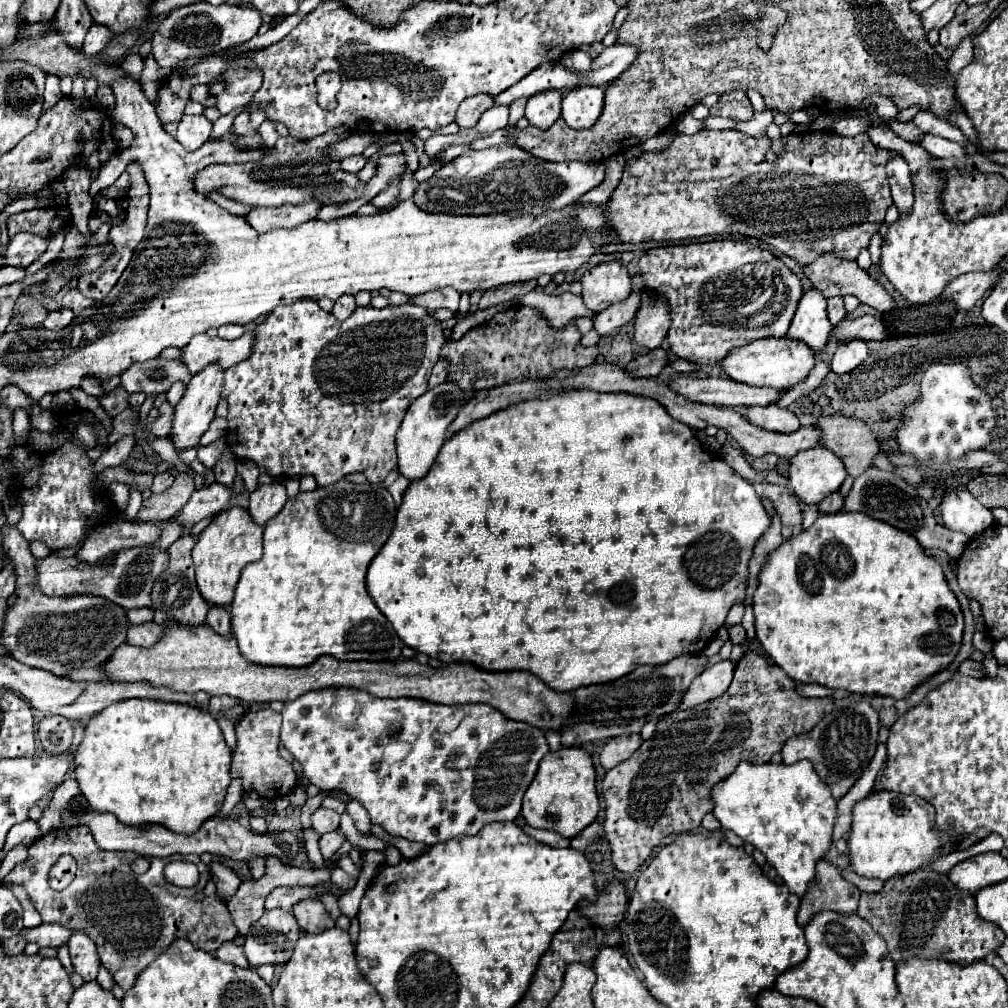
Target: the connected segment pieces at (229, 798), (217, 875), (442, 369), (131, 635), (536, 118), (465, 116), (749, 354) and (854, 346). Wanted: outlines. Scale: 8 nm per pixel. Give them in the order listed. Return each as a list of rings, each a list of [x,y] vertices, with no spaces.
[[[234,780],[230,786],[228,786],[228,794],[226,794],[226,800],[224,800],[224,806],[222,810],[218,812],[218,818],[228,818],[228,814],[232,812],[232,808],[242,800],[242,788],[240,788],[240,782]]]
[[[218,862],[212,864],[212,880],[214,880],[218,892],[224,894],[224,896],[232,896],[236,892],[236,888],[240,886],[240,882],[242,882],[236,876],[234,870],[230,870],[230,868],[226,868],[226,866],[218,864]]]
[[[440,358],[438,362],[436,362],[436,366],[434,366],[434,370],[432,370],[432,376],[430,376],[430,388],[434,388],[434,386],[438,386],[440,382],[444,382],[446,380],[446,376],[448,376],[448,366],[450,366],[450,362],[446,360],[446,358]]]
[[[144,622],[144,624],[132,624],[128,626],[128,644],[134,646],[152,646],[162,636],[162,626],[156,622]]]
[[[560,90],[540,92],[528,98],[528,104],[526,104],[528,122],[538,128],[550,128],[560,118],[560,102],[562,102]]]
[[[470,96],[468,100],[464,100],[458,108],[458,114],[456,114],[456,122],[460,128],[474,128],[478,118],[482,116],[484,110],[488,110],[490,106],[494,104],[494,98],[492,96]]]
[[[788,336],[756,340],[744,348],[730,350],[728,358],[724,358],[722,362],[722,368],[736,382],[746,382],[750,386],[760,386],[760,388],[782,388],[782,390],[796,386],[800,380],[804,380],[810,374],[814,366],[816,366],[816,352],[812,352],[812,348]]]
[[[850,340],[842,342],[832,356],[832,372],[844,374],[860,366],[868,360],[868,342],[866,340]]]

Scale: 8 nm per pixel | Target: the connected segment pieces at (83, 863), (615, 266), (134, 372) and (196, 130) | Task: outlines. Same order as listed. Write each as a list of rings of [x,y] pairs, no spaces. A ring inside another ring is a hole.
[[[88,826],[76,828],[58,828],[44,834],[38,842],[28,848],[28,858],[20,862],[6,878],[4,884],[22,884],[32,898],[36,910],[42,916],[44,924],[62,924],[72,930],[84,930],[96,944],[98,956],[104,968],[112,972],[114,982],[128,990],[136,976],[160,954],[172,940],[188,938],[198,950],[214,952],[222,942],[236,936],[236,926],[228,908],[218,900],[204,896],[196,900],[194,896],[202,892],[202,886],[168,890],[156,886],[154,880],[164,878],[164,866],[172,860],[194,862],[200,870],[200,880],[208,880],[206,866],[196,854],[188,856],[168,856],[168,858],[150,858],[150,870],[142,876],[132,872],[132,862],[136,860],[134,852],[108,852],[98,848]],[[62,854],[72,854],[78,862],[76,880],[62,892],[56,892],[48,884],[48,874],[54,862]]]
[[[616,260],[594,266],[582,276],[580,282],[584,304],[596,314],[602,312],[602,308],[596,306],[610,306],[614,302],[622,302],[632,292],[632,276],[628,274],[626,266]]]
[[[156,358],[152,362],[136,362],[132,368],[120,374],[120,384],[132,392],[144,394],[162,394],[166,392],[176,380],[188,384],[192,374],[180,360],[162,360]]]
[[[184,116],[178,122],[176,140],[188,152],[192,152],[192,150],[200,148],[200,144],[204,144],[210,138],[210,130],[212,130],[212,122],[208,122],[206,116]]]

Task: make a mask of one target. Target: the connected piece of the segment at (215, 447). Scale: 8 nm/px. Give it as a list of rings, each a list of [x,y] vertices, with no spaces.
[[[220,438],[220,440],[216,440],[216,442],[208,444],[208,446],[196,446],[196,450],[198,450],[198,460],[200,460],[206,468],[212,468],[212,466],[218,462],[218,458],[222,456],[222,452],[224,452],[226,448],[228,448],[228,444],[226,444],[224,438]]]

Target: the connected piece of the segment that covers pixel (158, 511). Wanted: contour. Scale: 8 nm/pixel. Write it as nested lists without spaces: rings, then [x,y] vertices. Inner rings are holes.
[[[180,472],[172,484],[172,488],[168,488],[164,494],[152,494],[150,500],[144,500],[142,508],[138,510],[134,520],[140,522],[158,522],[158,520],[168,520],[172,518],[192,496],[192,492],[196,490],[194,484],[194,472]]]

